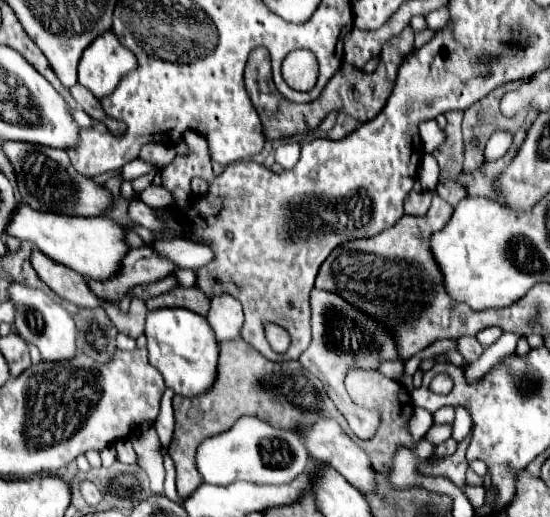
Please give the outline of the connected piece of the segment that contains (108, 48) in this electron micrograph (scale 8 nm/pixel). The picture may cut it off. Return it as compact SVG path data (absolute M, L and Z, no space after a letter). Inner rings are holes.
M109 29L83 51L79 61L79 83L101 99L111 95L123 79L123 73L131 69L135 69L135 55L125 49Z

